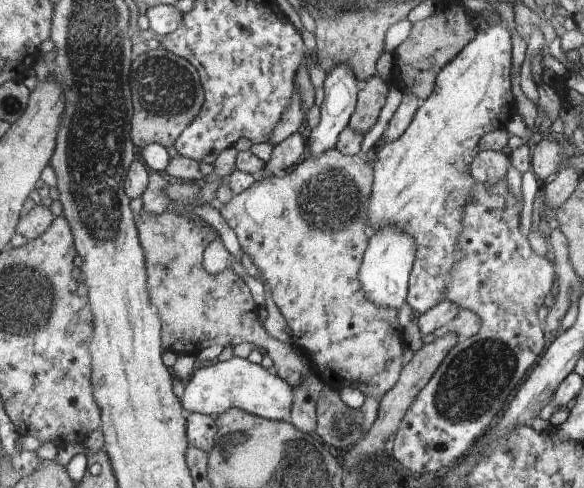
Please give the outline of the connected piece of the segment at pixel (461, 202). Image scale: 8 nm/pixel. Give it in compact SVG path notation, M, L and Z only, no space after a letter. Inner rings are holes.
M500 20L497 24L490 22L489 27L440 72L435 92L422 102L405 134L397 140L385 142L384 147L372 156L374 183L366 220L370 235L383 227L393 226L402 228L414 238L416 259L410 274L408 299L421 316L443 302L442 296L451 283L452 272L464 259L460 240L464 239L464 216L477 184L472 175L472 162L481 152L480 140L490 132L505 129L516 113L516 100L511 90L511 52L511 32Z

